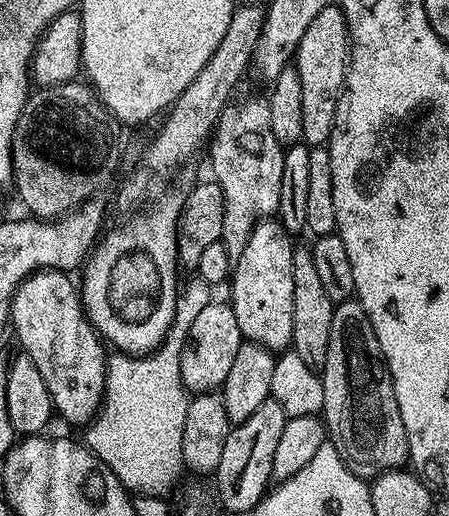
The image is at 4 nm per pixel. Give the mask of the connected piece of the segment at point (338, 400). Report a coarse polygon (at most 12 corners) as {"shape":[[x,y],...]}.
{"shape":[[357,298],[334,308],[320,418],[367,481],[408,433]]}

